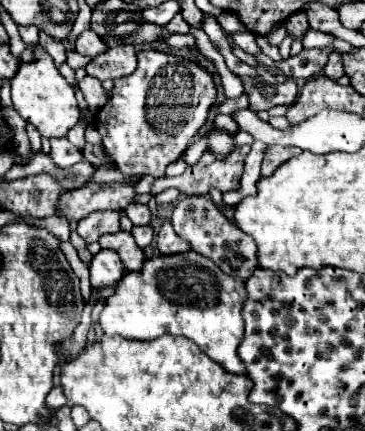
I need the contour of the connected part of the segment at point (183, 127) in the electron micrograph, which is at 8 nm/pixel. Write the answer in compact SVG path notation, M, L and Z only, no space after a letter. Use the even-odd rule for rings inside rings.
M141 50L137 56L137 70L131 76L115 80L109 104L95 116L95 128L123 174L151 174L161 178L167 166L181 158L187 144L207 122L217 88L213 74L193 60L185 64L179 56L157 50Z

